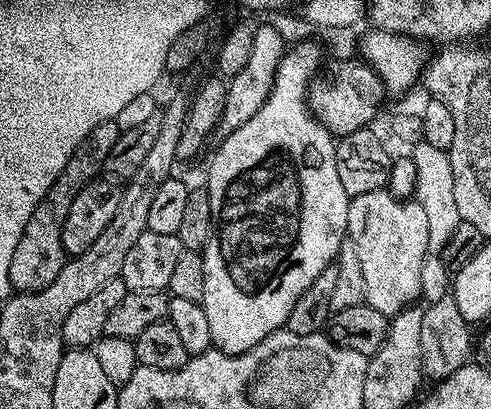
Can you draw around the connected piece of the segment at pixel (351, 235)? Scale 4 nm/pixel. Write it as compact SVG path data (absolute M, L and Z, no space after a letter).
M388 188L352 198L347 211L347 237L355 243L355 251L359 251L366 305L391 319L421 297L419 274L430 252L427 218L416 199L396 197Z

